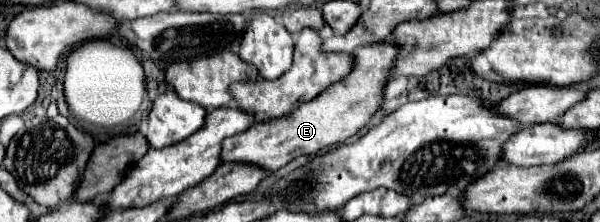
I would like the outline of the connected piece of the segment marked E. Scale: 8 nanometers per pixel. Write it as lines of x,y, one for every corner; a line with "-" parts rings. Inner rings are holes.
381,43
381,45
359,47
353,51
353,55
355,55
355,67
343,81
331,85
327,91
307,101
305,105
299,105
299,109
295,109
289,115
261,121
257,125
251,125
251,129
247,129
245,133
225,139
221,159
247,161
267,171
277,171
301,155
313,155
325,151
353,137
383,107
385,87
391,79
391,67
397,57
397,45

